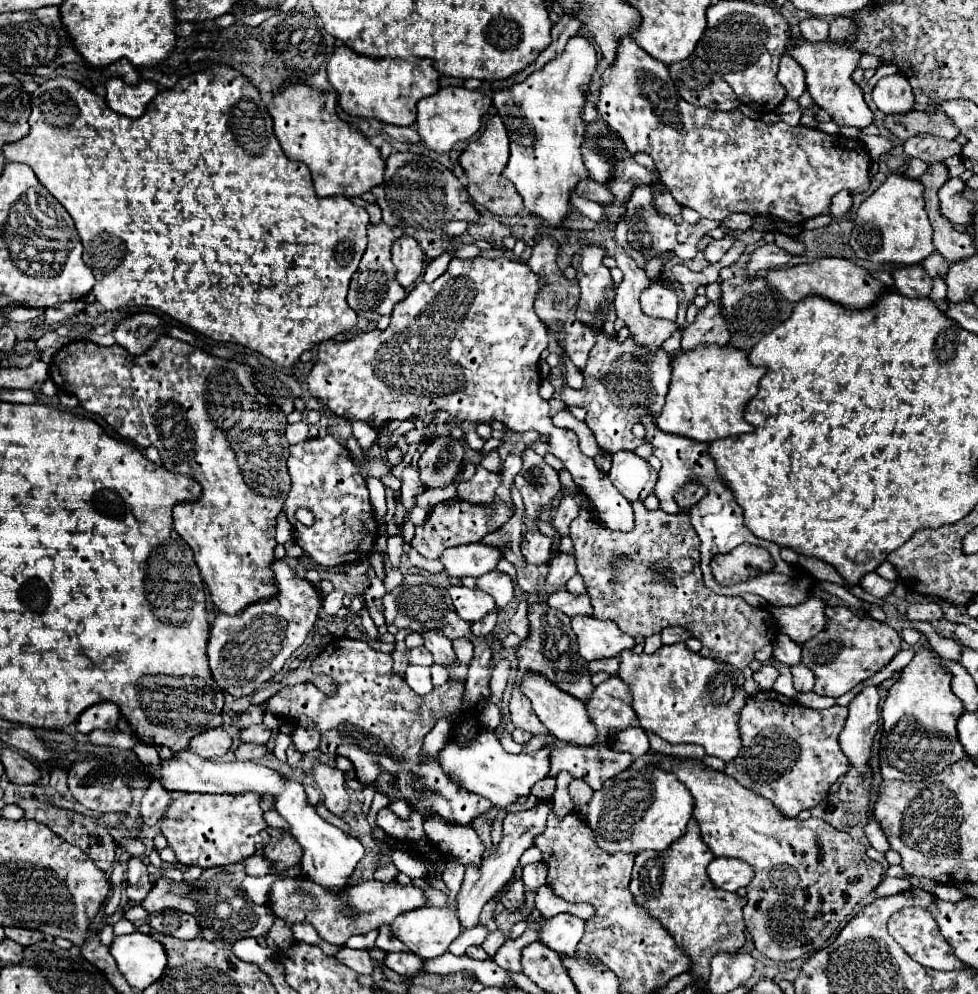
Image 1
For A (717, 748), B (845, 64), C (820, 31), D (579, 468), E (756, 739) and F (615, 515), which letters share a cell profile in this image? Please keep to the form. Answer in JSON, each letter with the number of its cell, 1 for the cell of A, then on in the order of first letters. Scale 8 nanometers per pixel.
{"A":1,"B":2,"C":3,"D":4,"E":5,"F":4}

